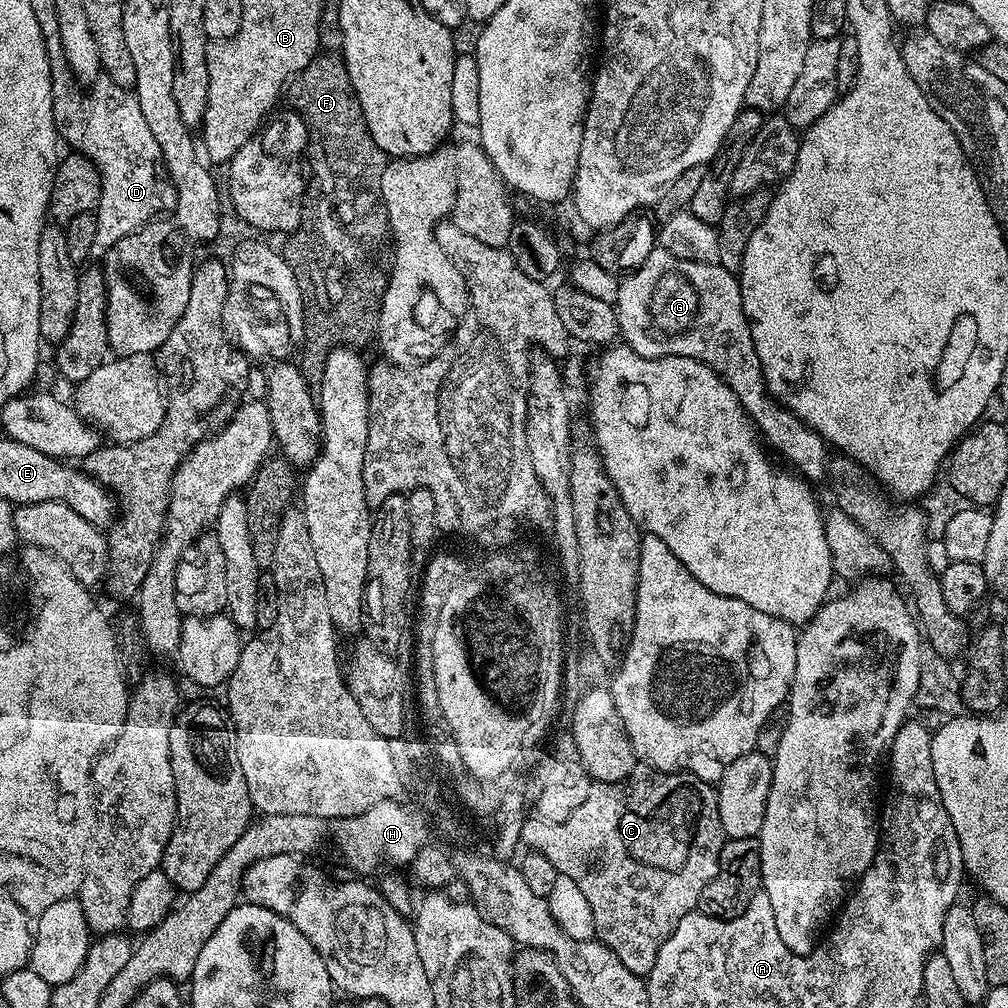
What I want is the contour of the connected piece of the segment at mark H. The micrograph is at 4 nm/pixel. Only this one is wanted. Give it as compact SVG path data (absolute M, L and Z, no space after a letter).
M399 799L383 800L370 810L357 816L348 816L335 821L332 840L340 851L340 856L356 872L372 872L379 866L380 860L390 860L394 864L411 865L418 850L426 843L424 824L416 816L411 816L400 805Z

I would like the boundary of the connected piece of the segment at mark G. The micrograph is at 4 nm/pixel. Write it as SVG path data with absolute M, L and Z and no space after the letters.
M658 246L652 251L650 258L642 262L642 266L632 269L619 283L620 289L614 307L620 323L620 335L627 347L633 348L639 356L647 360L657 360L663 356L685 356L710 366L736 395L742 410L752 420L752 427L756 429L759 439L769 449L772 447L782 459L789 460L803 479L809 482L825 479L830 459L829 445L813 428L807 428L792 412L781 406L764 386L762 366L758 362L754 338L750 334L750 326L742 306L737 273L727 272L719 262L699 264L683 260L667 252L663 246Z

